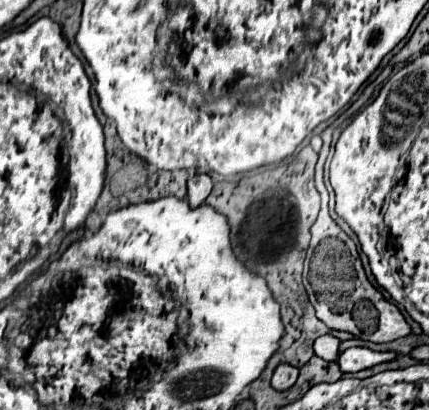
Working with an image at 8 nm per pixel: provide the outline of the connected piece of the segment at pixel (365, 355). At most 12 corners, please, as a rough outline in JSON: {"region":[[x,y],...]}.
{"region":[[351,347],[339,355],[343,373],[391,361],[393,351],[377,353],[367,347]]}

